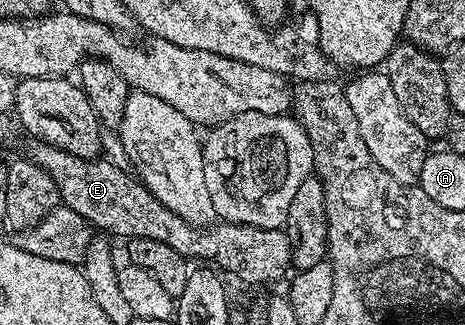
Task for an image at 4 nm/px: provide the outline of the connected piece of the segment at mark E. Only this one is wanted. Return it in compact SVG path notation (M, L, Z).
M33 142L30 145L28 159L45 170L51 176L51 182L59 186L61 204L75 210L75 214L83 217L94 229L102 228L103 231L110 232L105 233L110 237L138 236L152 238L154 242L167 242L167 246L171 246L175 254L184 256L186 260L208 262L222 273L230 272L235 279L242 280L245 284L265 284L268 280L284 281L290 275L293 259L289 234L281 228L255 228L246 224L224 222L216 222L209 227L187 224L163 206L124 167L113 165L106 158L75 158L75 154L67 154L67 150L59 150L50 144Z

